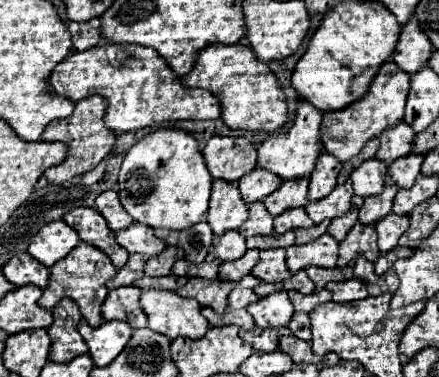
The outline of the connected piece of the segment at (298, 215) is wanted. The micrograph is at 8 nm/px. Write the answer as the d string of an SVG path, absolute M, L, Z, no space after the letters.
M301 207L283 211L283 215L275 217L275 233L285 233L285 231L293 231L299 227L313 227L313 225L315 223L311 223L311 217Z

